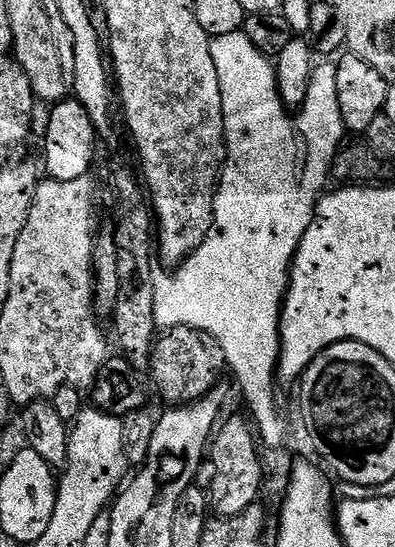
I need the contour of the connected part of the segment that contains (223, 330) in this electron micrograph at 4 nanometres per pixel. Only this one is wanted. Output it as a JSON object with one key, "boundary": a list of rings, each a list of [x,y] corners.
{"boundary":[[[240,32],[237,34],[230,34],[229,36],[217,36],[216,38],[211,39],[211,55],[213,56],[213,65],[217,68],[217,80],[219,81],[219,87],[221,88],[221,104],[223,105],[223,119],[225,120],[225,140],[227,141],[227,160],[223,164],[222,171],[219,176],[219,184],[215,191],[215,219],[213,220],[213,224],[211,225],[211,231],[207,236],[205,236],[205,240],[197,247],[193,253],[188,256],[188,258],[179,263],[178,266],[174,267],[170,272],[171,274],[163,274],[163,272],[156,273],[155,276],[155,295],[153,296],[153,304],[155,305],[155,324],[156,327],[160,331],[166,332],[172,330],[173,328],[177,328],[178,326],[188,326],[189,328],[197,328],[201,332],[209,332],[209,336],[213,336],[213,340],[217,340],[217,344],[221,344],[221,352],[225,356],[225,360],[227,361],[226,369],[228,371],[231,370],[235,373],[235,378],[239,381],[239,386],[243,389],[243,398],[247,401],[247,406],[251,409],[250,417],[253,419],[253,425],[257,431],[257,438],[260,443],[268,451],[275,452],[280,448],[279,446],[283,446],[287,442],[287,422],[283,419],[283,414],[279,411],[279,398],[275,395],[275,382],[277,383],[277,371],[279,368],[279,318],[283,315],[283,304],[287,297],[287,283],[291,280],[291,261],[295,258],[295,253],[297,252],[297,248],[301,244],[301,240],[305,236],[305,232],[309,228],[309,224],[312,219],[315,218],[315,205],[319,202],[321,195],[324,193],[325,187],[323,185],[326,184],[327,178],[329,182],[329,175],[331,174],[331,162],[335,158],[335,153],[338,152],[341,143],[344,141],[343,134],[345,135],[345,127],[343,121],[341,120],[341,108],[337,104],[337,65],[334,61],[331,60],[323,60],[323,63],[316,65],[314,69],[311,71],[311,80],[308,84],[307,88],[307,98],[304,99],[303,105],[301,109],[298,111],[299,119],[294,122],[293,119],[290,118],[288,107],[284,106],[283,101],[279,98],[279,85],[277,84],[277,80],[275,79],[275,68],[272,62],[272,59],[268,57],[268,55],[263,54],[257,48],[253,48],[253,44],[249,44],[249,40],[246,36]]]}

